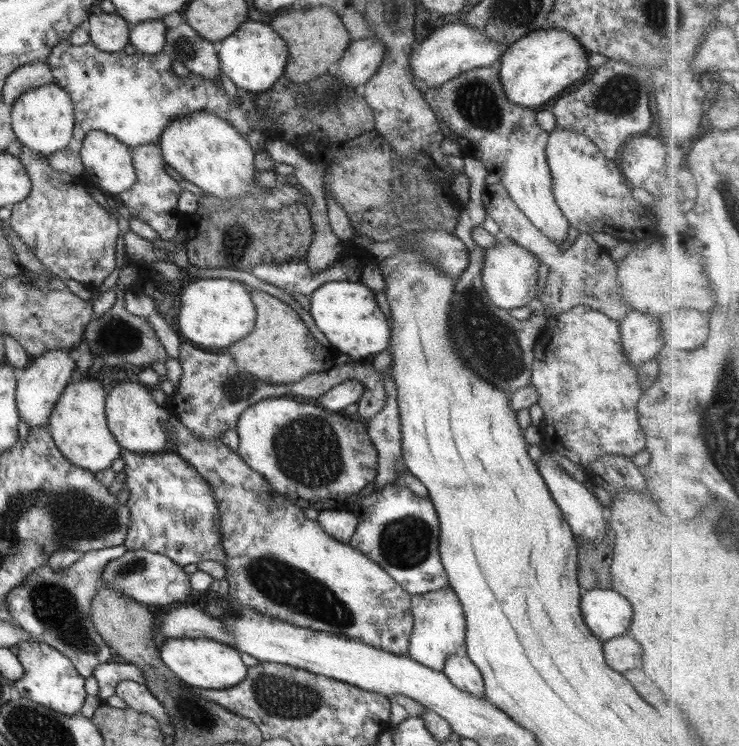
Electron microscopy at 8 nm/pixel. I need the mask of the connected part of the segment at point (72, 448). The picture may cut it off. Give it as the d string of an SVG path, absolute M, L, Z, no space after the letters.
M70 380L48 417L47 427L64 458L96 474L109 469L123 450L107 427L106 394L106 389L96 380Z

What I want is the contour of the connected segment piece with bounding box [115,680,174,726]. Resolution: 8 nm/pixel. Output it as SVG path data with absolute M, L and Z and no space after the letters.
M122 680L115 689L115 695L126 702L128 708L152 716L160 724L174 726L172 716L150 692L146 685L132 680Z

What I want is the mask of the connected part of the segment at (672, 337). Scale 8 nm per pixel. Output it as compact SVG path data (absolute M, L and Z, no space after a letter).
M682 309L678 314L670 311L659 319L664 347L696 350L711 338L710 315L698 309Z

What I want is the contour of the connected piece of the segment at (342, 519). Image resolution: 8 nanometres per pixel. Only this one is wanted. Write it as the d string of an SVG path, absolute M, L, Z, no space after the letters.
M345 506L319 511L317 521L333 539L346 544L349 544L358 524L356 515Z

